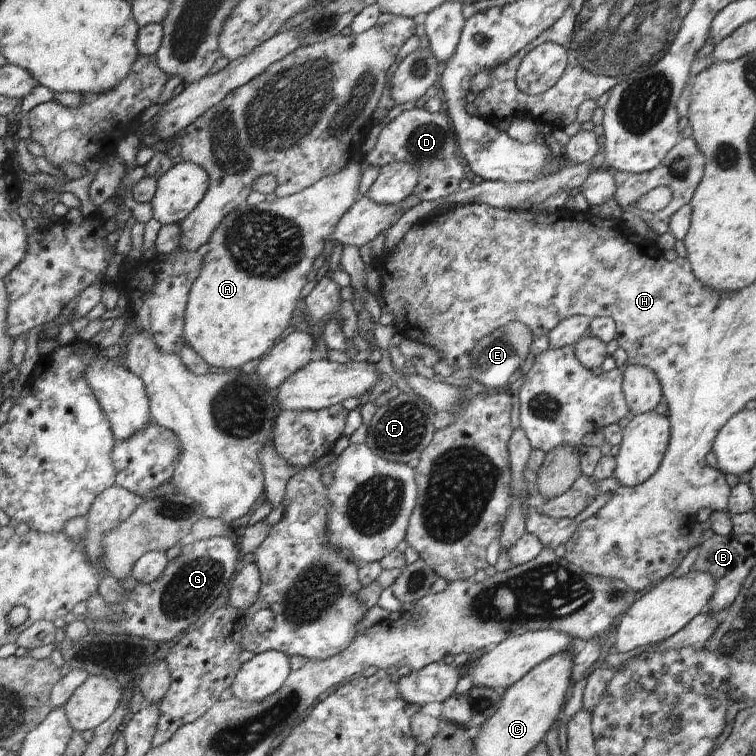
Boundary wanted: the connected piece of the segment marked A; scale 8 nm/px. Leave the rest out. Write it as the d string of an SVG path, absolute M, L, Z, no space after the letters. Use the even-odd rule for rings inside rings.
M362 154L353 158L341 172L297 194L278 197L271 202L264 200L258 205L241 205L229 213L211 235L204 248L202 272L188 298L184 326L187 344L210 366L233 371L255 358L266 356L278 344L291 324L290 318L297 310L305 284L314 273L315 260L333 247L332 236L339 221L363 196L359 190L363 158Z

